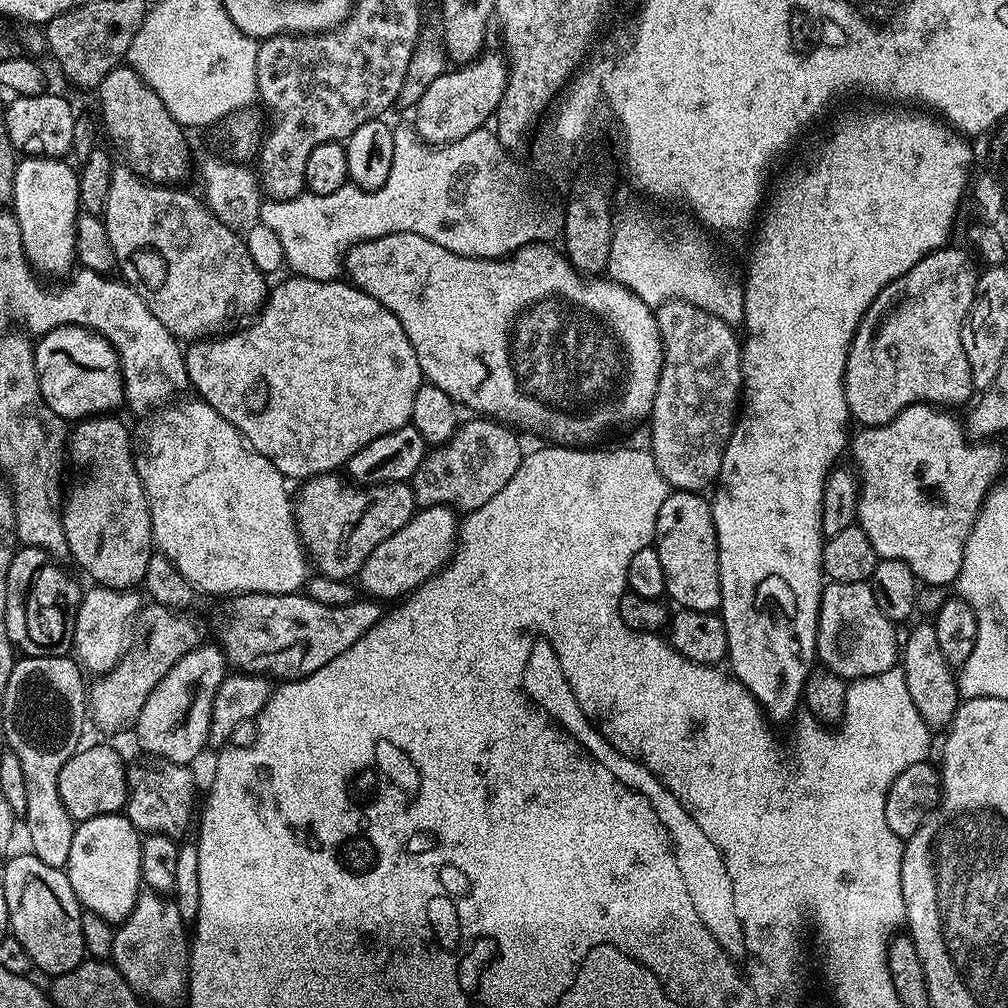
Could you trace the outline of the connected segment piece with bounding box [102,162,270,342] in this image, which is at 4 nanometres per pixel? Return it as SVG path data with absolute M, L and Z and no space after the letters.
M120 162L113 167L110 194L102 215L106 234L110 234L114 246L119 275L135 288L146 306L150 306L154 318L158 318L172 336L181 342L195 342L215 337L224 330L219 328L226 327L239 316L255 317L268 298L270 284L264 281L251 250L244 245L244 236L226 227L208 210L199 195L191 196L184 190L180 186L143 180L127 163Z

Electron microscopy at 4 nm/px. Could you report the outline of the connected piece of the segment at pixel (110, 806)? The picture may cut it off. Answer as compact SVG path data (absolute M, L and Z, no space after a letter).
M92 744L81 747L62 766L58 774L58 794L60 795L62 806L71 814L73 821L89 820L95 816L105 816L111 812L119 813L127 805L130 791L130 772L124 769L124 760L108 744Z

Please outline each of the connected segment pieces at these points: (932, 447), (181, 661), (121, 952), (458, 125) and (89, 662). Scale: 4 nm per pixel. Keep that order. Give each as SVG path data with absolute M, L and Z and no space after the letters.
M912 404L906 410L902 410L893 420L885 424L875 426L864 426L859 429L860 433L853 435L850 440L850 456L856 459L854 463L855 471L858 473L860 481L860 501L856 511L858 526L870 538L870 546L874 546L877 557L881 560L901 560L910 566L912 573L916 575L917 581L928 584L948 584L955 585L960 567L962 566L962 554L966 546L966 538L974 526L974 522L980 513L985 498L992 491L994 485L1001 479L1000 471L1004 468L1004 452L996 442L973 442L966 435L966 428L951 416L951 411L941 410L939 407L930 404Z
M201 643L199 648L190 650L190 654L178 658L178 662L170 666L170 674L150 690L150 698L146 698L146 706L142 706L134 721L134 729L141 750L156 756L152 758L191 765L192 759L206 748L214 694L218 694L218 686L222 686L230 668L223 651L212 644Z
M144 890L137 897L132 913L114 931L110 960L136 995L147 1003L149 1000L152 1004L176 1004L186 996L189 947L190 932L182 914L178 914L175 900Z
M485 51L471 64L461 64L446 70L438 78L434 78L434 82L430 82L426 94L422 94L422 98L416 103L414 109L416 135L425 144L453 144L466 138L466 134L474 134L474 130L485 127L495 117L496 107L502 102L508 85L508 65L505 57L499 51L496 52Z
M93 587L93 592L85 591L76 609L76 621L72 627L71 655L85 673L103 674L109 672L126 651L124 635L128 623L137 619L141 611L141 593L136 590Z

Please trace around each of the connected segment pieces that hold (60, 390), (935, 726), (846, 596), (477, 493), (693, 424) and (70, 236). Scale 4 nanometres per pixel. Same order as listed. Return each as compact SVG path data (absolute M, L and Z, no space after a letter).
M67 324L61 328L55 328L45 332L35 341L36 369L38 370L38 382L42 390L42 398L54 410L54 414L61 416L65 422L79 422L94 416L115 413L119 404L125 403L124 379L120 373L120 359L118 354L110 346L106 338L102 338L90 328Z
M931 623L916 624L902 640L902 667L906 678L906 690L910 690L910 702L918 706L918 714L933 730L947 729L951 724L956 708L962 699L960 688L956 685L953 665L946 662L938 646L938 634Z
M828 582L820 593L820 617L816 623L816 654L819 663L829 672L838 674L845 682L860 680L864 676L882 674L886 670L897 667L898 636L893 621L878 610L878 602L868 582Z
M468 418L456 429L456 435L444 444L433 447L425 455L424 461L418 466L416 473L412 475L412 492L416 496L416 503L420 508L433 508L434 506L447 506L453 510L459 510L467 514L473 512L478 506L486 506L510 478L514 478L514 470L518 470L520 460L526 454L525 449L520 449L520 440L517 433L511 427L497 422L492 418Z
M668 300L655 309L655 313L660 341L664 343L664 365L660 368L656 396L652 399L650 409L650 451L669 489L700 494L705 491L703 488L711 489L719 481L724 451L738 419L738 405L742 400L744 383L740 369L742 344L733 325L722 322L722 318L710 314L704 308L688 304L685 300Z
M25 155L17 163L12 183L10 208L22 234L24 252L33 269L45 277L52 276L48 278L67 277L77 263L76 219L82 211L80 177L68 162L54 156Z

